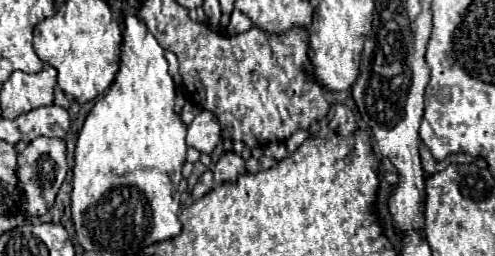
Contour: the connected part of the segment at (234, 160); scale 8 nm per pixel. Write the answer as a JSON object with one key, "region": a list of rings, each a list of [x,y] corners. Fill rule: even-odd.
{"region":[[[232,151],[224,153],[214,167],[214,179],[218,183],[236,183],[236,179],[244,173],[246,173],[244,159]]]}

